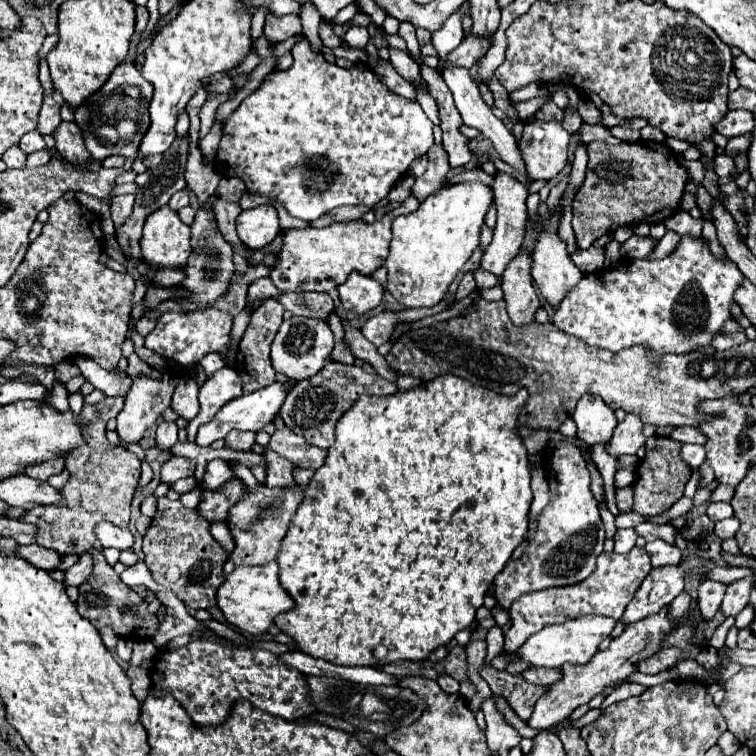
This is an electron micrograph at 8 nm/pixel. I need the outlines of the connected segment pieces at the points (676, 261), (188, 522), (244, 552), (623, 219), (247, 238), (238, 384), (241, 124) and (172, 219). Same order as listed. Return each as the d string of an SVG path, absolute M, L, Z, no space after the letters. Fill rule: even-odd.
M684 236L678 250L662 260L622 260L616 270L600 270L598 274L586 274L562 300L552 322L558 330L568 332L590 346L598 346L610 352L644 344L650 350L650 358L656 360L662 354L688 354L698 346L708 346L712 336L730 318L730 306L734 304L734 290L742 284L744 276L738 274L738 266L730 260L716 260L706 240L694 240Z
M166 496L158 498L158 512L152 518L150 530L144 536L144 556L154 580L172 588L174 592L180 592L180 600L186 606L190 606L192 610L200 610L216 604L218 586L226 578L222 566L228 554L212 538L210 524L196 510L184 508L180 500L172 502ZM172 570L176 570L176 576L168 578Z
M260 484L258 488L244 486L242 498L228 510L228 528L234 540L234 550L228 558L228 564L232 562L234 568L238 566L260 566L268 564L276 558L282 538L286 536L286 530L290 526L290 520L302 502L302 488L268 488L266 484Z
M592 142L588 144L588 156L586 180L572 202L572 228L578 248L590 248L612 224L652 226L664 222L680 208L688 174L664 142L656 148L636 142Z
M258 206L244 210L236 220L238 238L250 250L258 250L274 240L280 232L278 216L272 206Z
M220 368L214 372L214 376L200 386L200 412L198 416L189 422L187 426L188 438L190 442L195 441L198 426L202 422L208 422L214 418L214 414L230 400L242 396L242 380L236 370L232 368Z
M308 40L298 42L294 46L292 54L294 54L294 64L292 64L290 70L278 72L278 74L274 74L274 72L268 74L264 78L264 82L260 84L260 88L254 90L248 98L244 98L242 104L226 118L226 122L224 122L224 134L222 134L222 140L218 144L216 162L214 162L218 174L220 176L238 176L246 184L246 190L248 192L260 194L260 196L266 196L266 198L272 198L272 200L280 202L288 210L290 216L300 218L300 220L306 220L306 222L316 220L322 214L330 212L332 208L344 206L344 204L362 204L362 206L372 208L376 202L380 202L384 196L388 196L388 192L392 190L392 186L408 172L410 162L430 150L430 146L434 144L434 138L432 138L434 124L422 112L422 108L418 106L416 100L406 100L402 96L392 94L366 64L354 64L348 70L346 68L338 68L336 64L328 64L322 54L314 54L310 50L310 42Z
M162 206L146 218L140 246L148 264L178 268L192 254L190 226L170 206Z

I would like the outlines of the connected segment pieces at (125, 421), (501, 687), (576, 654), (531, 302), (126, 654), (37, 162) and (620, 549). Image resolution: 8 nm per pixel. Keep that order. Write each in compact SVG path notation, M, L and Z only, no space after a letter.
M134 378L134 384L124 400L124 408L118 414L118 438L122 446L138 444L148 426L156 422L158 416L170 406L172 392L176 388L176 378L150 380L150 378Z
M482 664L480 676L488 682L494 696L502 696L514 708L518 718L528 720L532 716L536 700L548 690L548 686L528 684L522 674L508 674L506 670L496 670L490 664Z
M594 614L564 622L564 624L546 626L538 634L530 636L516 654L510 654L510 662L526 660L526 662L530 662L532 666L538 666L538 668L540 666L542 668L560 668L566 662L568 664L584 664L598 652L598 644L606 636L610 636L612 630L614 630L614 626L602 626L602 622L598 622L598 616L594 616Z
M528 252L518 254L504 270L502 292L508 316L514 326L528 326L534 322L536 310L540 308L540 298L532 286Z
M120 638L118 641L118 646L116 646L116 654L122 658L124 662L129 662L132 656L131 640L126 640L126 638Z
M40 150L40 152L34 152L34 154L30 154L28 156L28 160L26 160L26 166L28 168L36 168L36 166L42 166L42 164L46 164L50 160L50 154L48 154L48 150Z
M632 528L626 530L618 530L614 536L614 552L616 554L626 554L634 548L636 544L636 532Z

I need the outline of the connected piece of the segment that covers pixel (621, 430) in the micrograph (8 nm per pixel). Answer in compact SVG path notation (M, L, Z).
M626 414L626 418L616 426L612 440L608 442L608 452L612 456L636 454L636 450L642 448L646 442L642 430L644 430L642 420L636 414Z

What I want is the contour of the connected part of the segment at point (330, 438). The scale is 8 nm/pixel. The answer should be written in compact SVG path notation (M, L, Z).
M328 362L318 374L314 374L308 380L296 382L296 386L288 392L280 416L284 424L294 430L294 434L302 434L306 442L318 448L328 448L334 444L334 426L340 420L344 412L350 410L350 406L362 396L390 396L396 394L398 388L392 382L386 382L378 374L368 374L360 366L348 366L340 362Z

